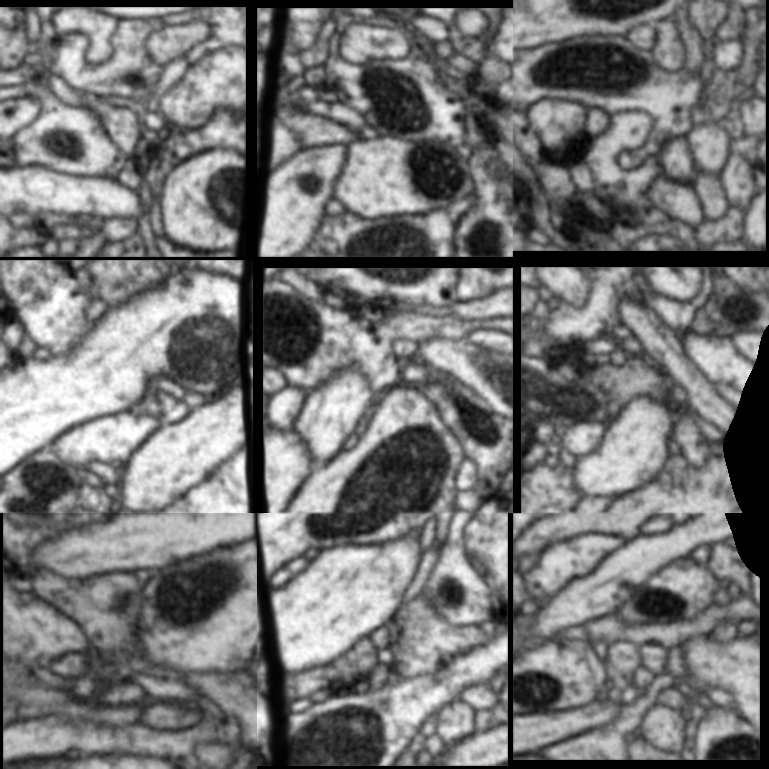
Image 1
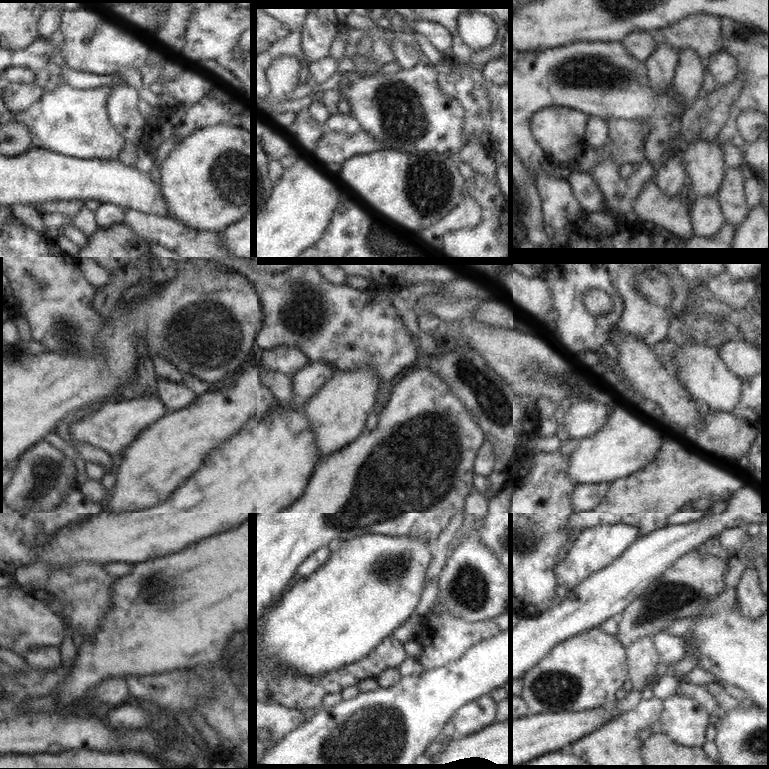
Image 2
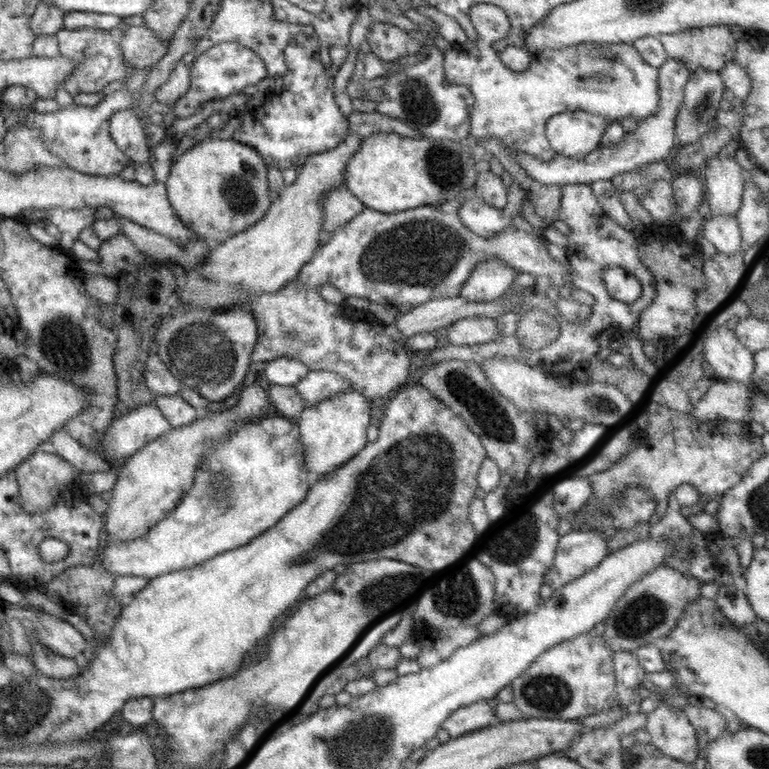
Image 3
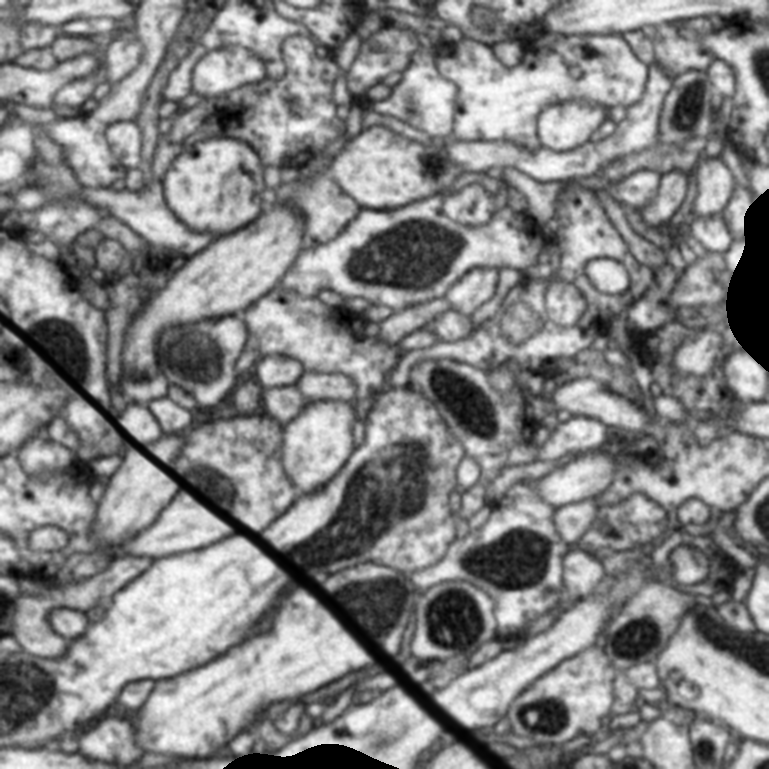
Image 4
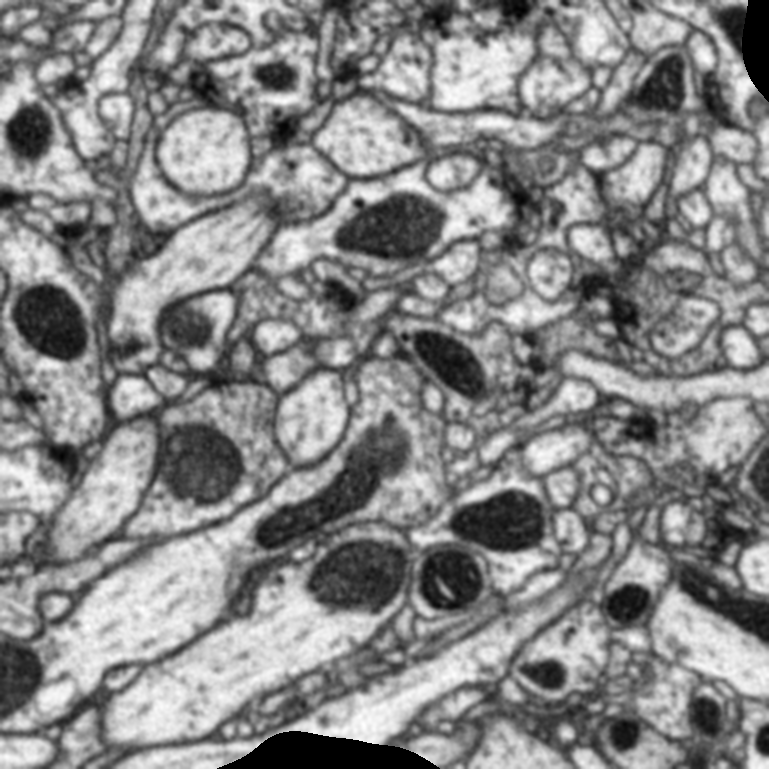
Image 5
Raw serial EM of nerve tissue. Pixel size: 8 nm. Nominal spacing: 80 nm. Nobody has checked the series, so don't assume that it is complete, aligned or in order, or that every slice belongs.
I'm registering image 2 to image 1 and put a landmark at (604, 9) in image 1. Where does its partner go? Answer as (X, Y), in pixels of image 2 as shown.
(608, 15)

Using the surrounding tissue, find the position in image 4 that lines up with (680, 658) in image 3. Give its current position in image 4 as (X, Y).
(680, 673)

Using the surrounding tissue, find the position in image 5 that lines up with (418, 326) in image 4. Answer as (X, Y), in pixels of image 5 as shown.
(405, 293)

